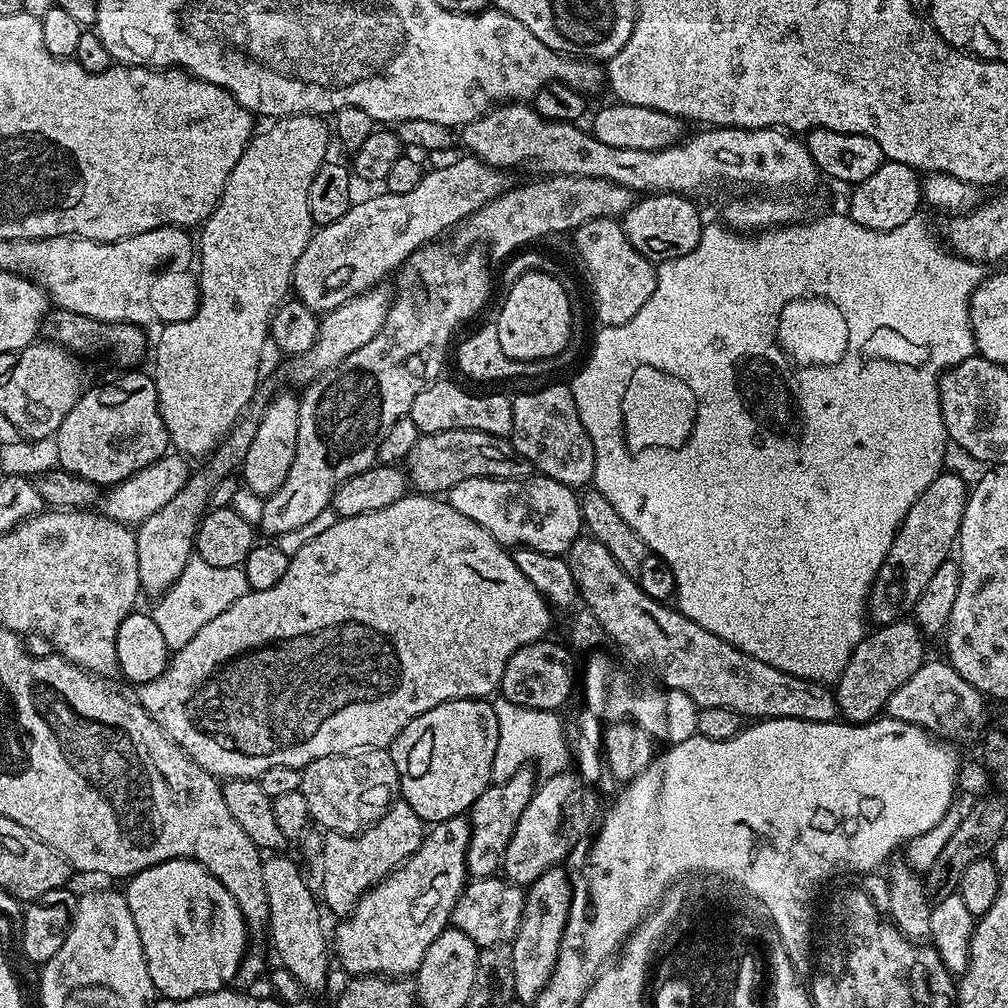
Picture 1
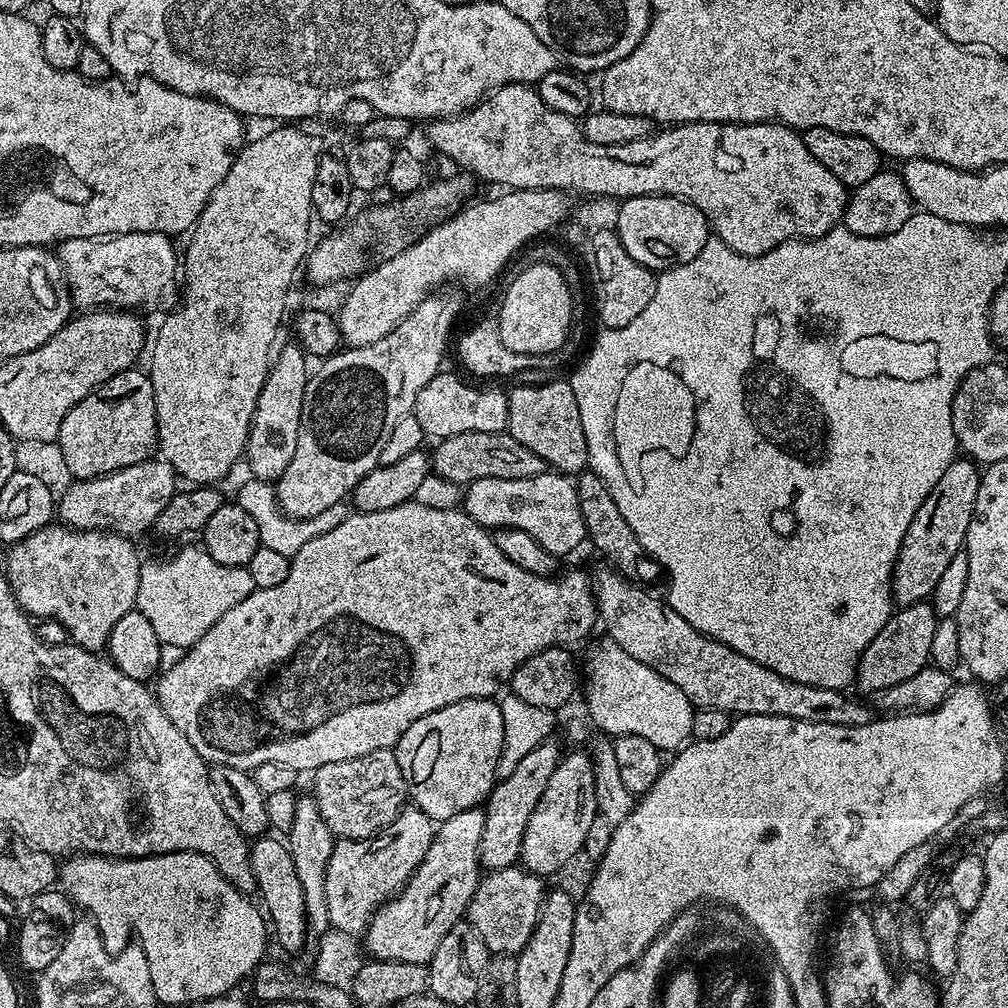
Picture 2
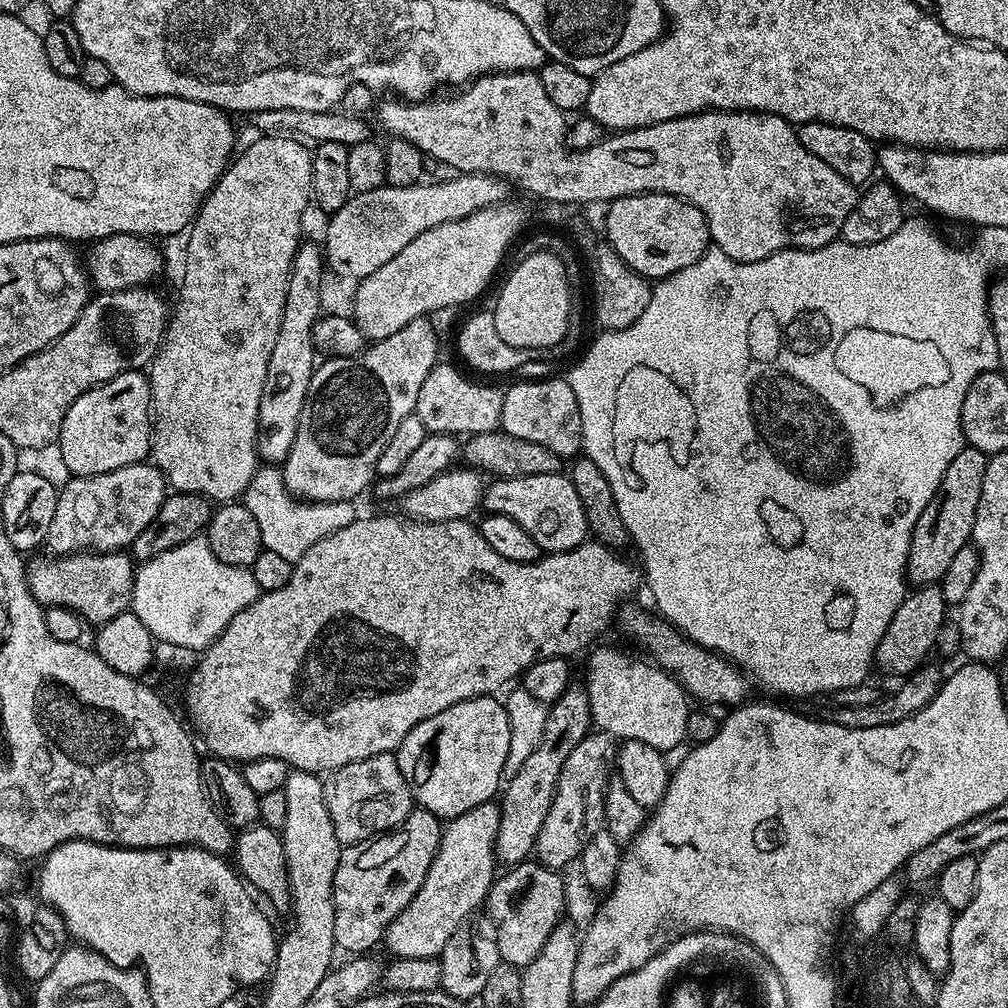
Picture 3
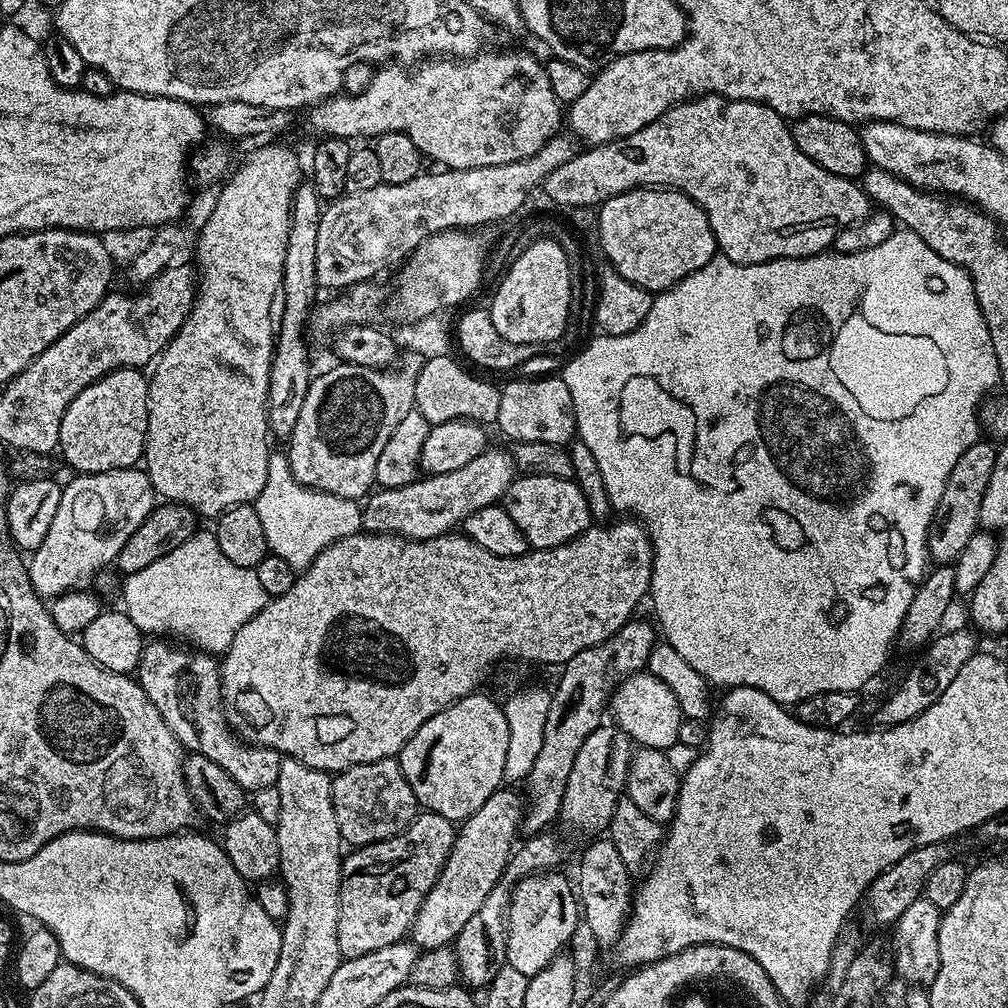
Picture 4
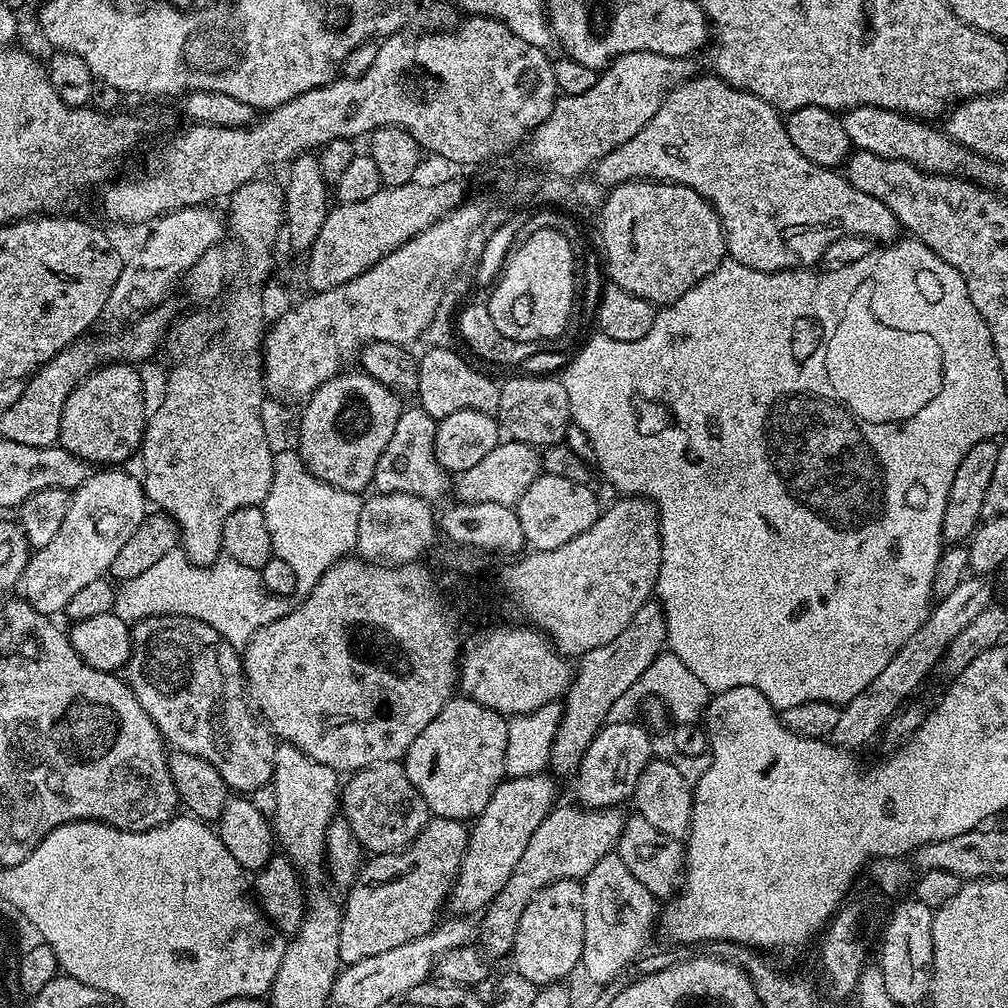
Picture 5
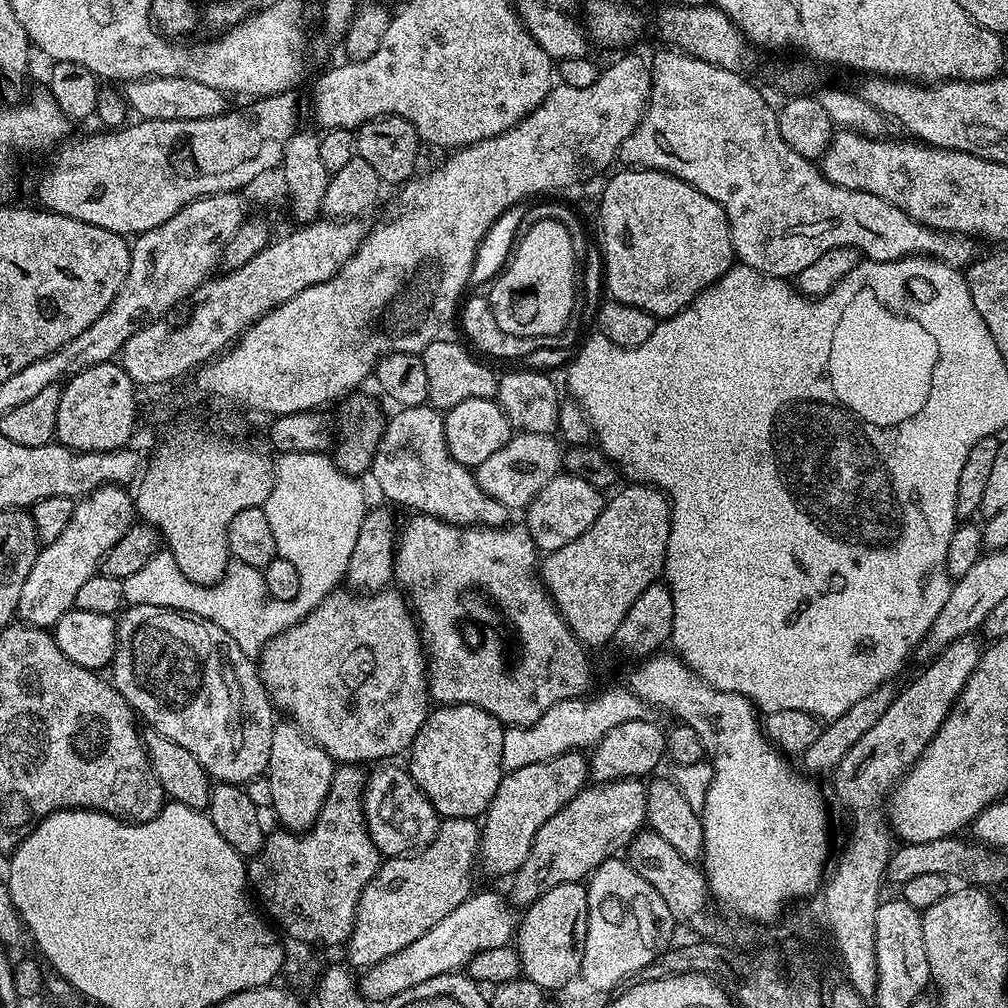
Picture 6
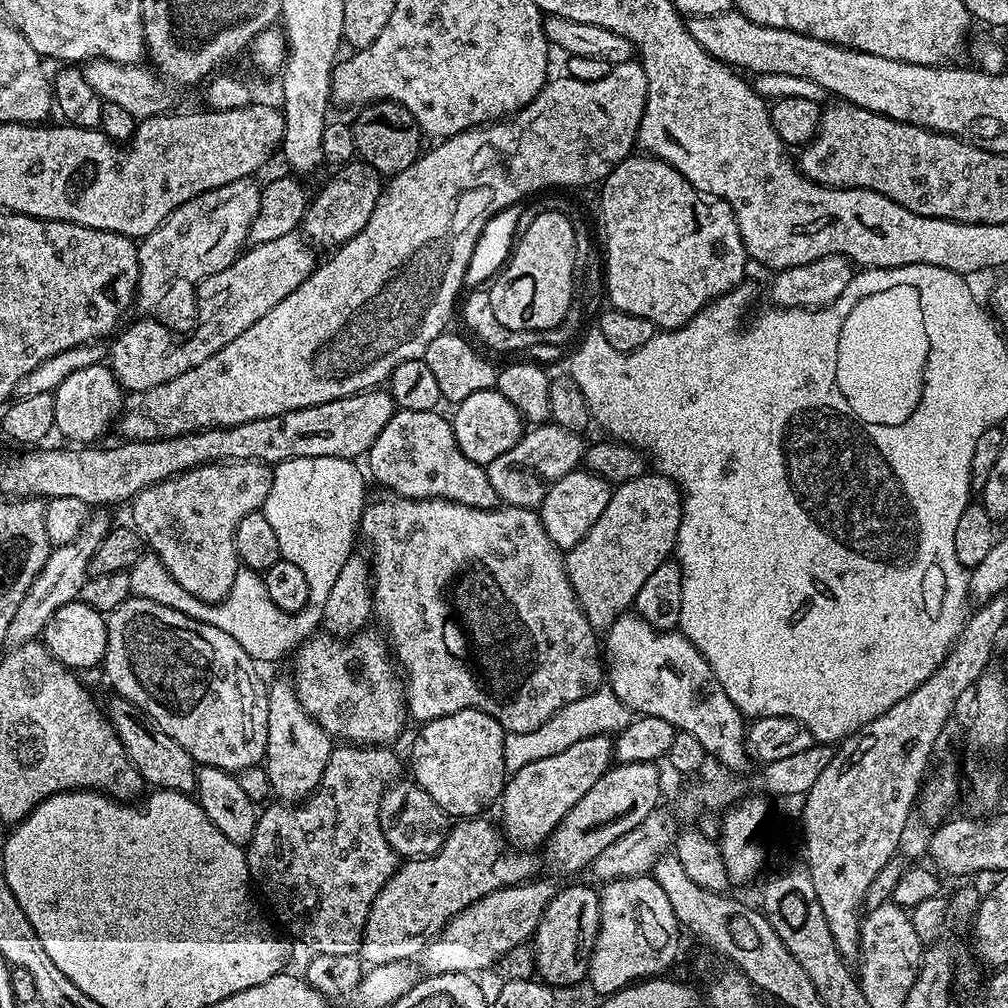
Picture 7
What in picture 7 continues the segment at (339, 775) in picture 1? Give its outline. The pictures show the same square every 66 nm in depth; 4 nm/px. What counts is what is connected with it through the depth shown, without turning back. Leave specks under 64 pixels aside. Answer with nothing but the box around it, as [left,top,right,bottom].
[380,782,450,858]

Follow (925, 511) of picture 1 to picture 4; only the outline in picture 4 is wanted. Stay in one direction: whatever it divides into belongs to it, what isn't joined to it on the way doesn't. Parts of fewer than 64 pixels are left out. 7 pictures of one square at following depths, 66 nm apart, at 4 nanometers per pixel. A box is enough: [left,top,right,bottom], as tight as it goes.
[928,438,996,565]

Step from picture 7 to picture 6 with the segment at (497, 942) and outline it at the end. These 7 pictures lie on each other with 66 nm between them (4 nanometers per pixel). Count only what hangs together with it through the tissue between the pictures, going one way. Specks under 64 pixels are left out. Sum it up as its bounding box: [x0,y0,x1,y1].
[358,892,518,1002]

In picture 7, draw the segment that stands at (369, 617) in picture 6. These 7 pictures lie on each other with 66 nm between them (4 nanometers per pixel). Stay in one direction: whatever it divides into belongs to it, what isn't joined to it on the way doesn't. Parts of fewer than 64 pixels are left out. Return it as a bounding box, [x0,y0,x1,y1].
[290,631,410,746]

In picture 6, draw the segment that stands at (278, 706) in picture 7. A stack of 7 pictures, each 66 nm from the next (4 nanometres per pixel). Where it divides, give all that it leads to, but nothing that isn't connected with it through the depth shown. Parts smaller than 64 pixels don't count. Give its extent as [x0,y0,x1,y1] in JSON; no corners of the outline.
[266,722,337,834]

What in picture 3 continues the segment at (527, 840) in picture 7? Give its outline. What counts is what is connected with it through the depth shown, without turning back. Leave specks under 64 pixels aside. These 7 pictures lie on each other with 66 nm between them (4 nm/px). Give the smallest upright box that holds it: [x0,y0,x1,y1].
[383,802,500,958]

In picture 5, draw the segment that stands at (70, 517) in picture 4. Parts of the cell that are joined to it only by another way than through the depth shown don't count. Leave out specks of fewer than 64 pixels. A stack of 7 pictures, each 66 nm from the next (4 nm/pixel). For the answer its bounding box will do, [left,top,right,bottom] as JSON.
[18,470,150,617]

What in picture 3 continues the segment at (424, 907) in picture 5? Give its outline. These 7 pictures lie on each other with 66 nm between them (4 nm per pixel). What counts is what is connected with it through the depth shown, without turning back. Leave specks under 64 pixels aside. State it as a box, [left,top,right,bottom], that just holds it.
[334,806,442,954]

